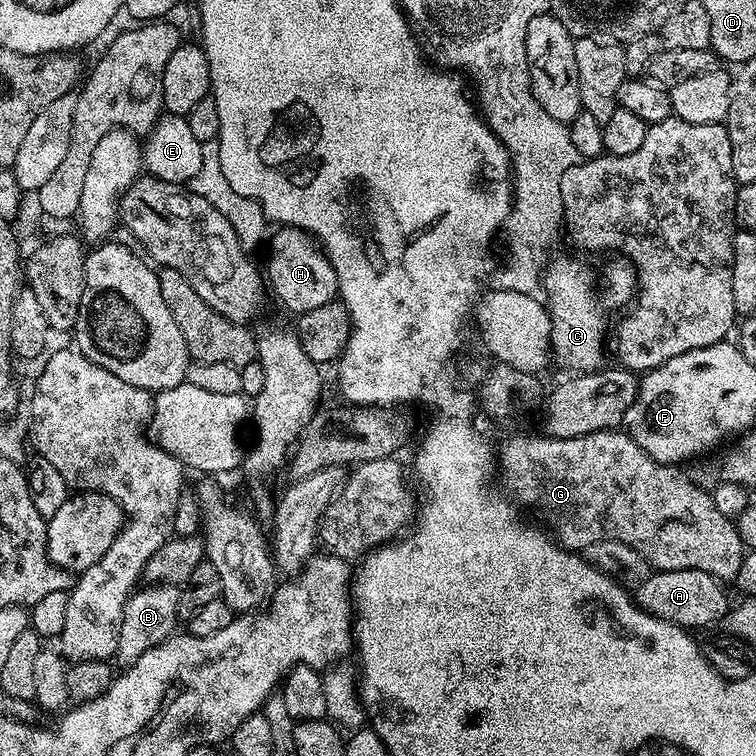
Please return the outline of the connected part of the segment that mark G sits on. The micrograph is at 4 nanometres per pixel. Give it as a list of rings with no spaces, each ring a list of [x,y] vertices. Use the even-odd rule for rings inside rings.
[[[624,430],[591,432],[578,438],[554,438],[543,434],[512,436],[501,448],[498,448],[498,480],[503,491],[521,509],[533,508],[545,520],[543,523],[546,525],[547,531],[551,533],[556,543],[561,544],[562,547],[569,550],[582,550],[591,544],[613,540],[630,546],[630,550],[638,550],[638,554],[642,554],[642,558],[646,558],[649,569],[658,572],[665,572],[666,570],[702,570],[706,574],[710,574],[715,580],[721,582],[735,581],[736,577],[740,575],[740,563],[744,557],[745,549],[741,545],[740,535],[733,517],[721,514],[718,511],[718,506],[714,506],[714,498],[707,487],[705,489],[699,488],[686,473],[680,471],[684,470],[671,464],[660,464],[654,458],[650,458],[650,454],[646,454],[646,450],[639,448],[630,439],[627,431]]]

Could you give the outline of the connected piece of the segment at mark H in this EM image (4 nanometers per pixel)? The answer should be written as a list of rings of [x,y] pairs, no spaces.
[[[280,226],[271,233],[266,284],[292,314],[327,308],[337,299],[336,271],[324,249],[302,228]]]

